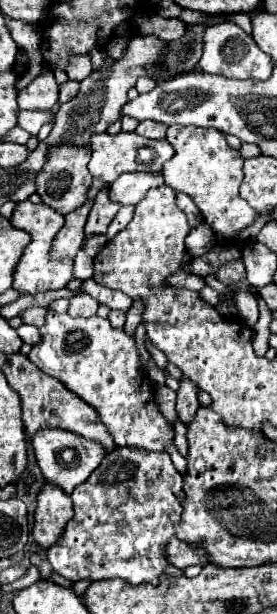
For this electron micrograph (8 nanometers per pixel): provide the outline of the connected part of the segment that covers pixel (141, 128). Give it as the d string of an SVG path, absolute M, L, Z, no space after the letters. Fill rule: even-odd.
M142 121L136 129L138 135L142 137L148 137L148 139L164 139L166 137L166 125L158 123L158 121Z

